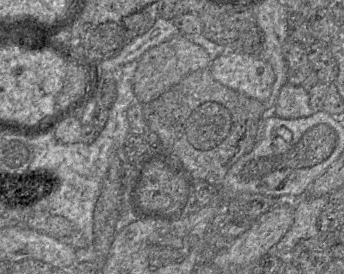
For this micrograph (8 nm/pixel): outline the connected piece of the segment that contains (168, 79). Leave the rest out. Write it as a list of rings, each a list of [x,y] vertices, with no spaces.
[[[180,33],[170,40],[150,48],[138,60],[138,67],[133,78],[136,100],[147,104],[179,83],[188,74],[207,69],[210,64],[210,56],[206,50]]]

